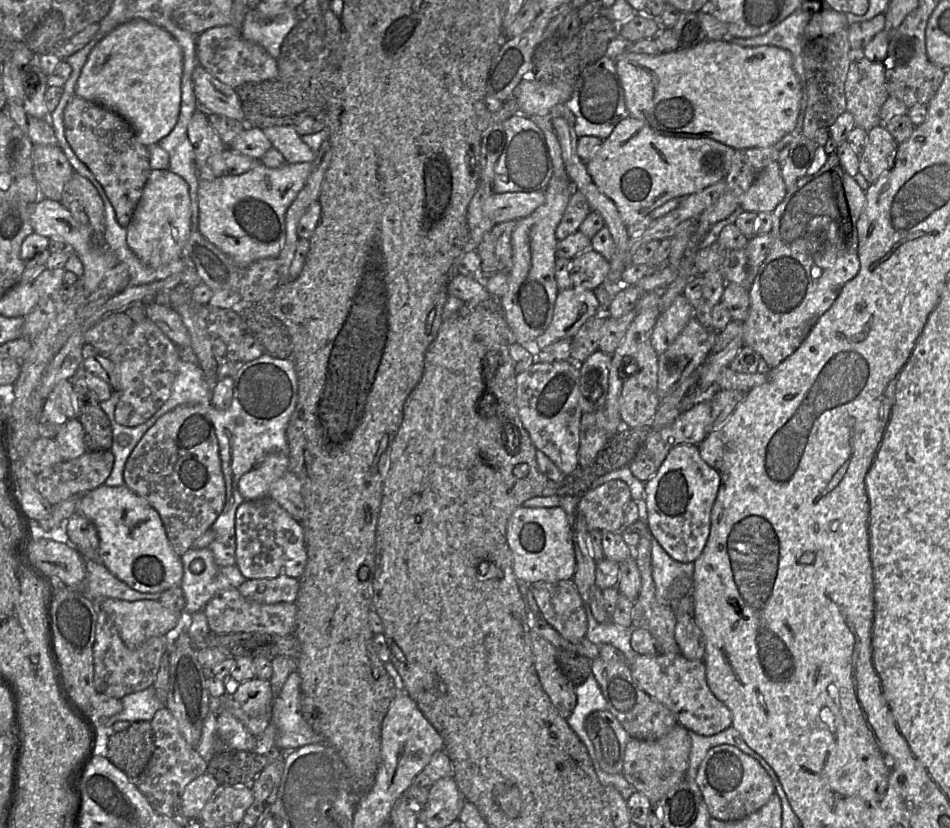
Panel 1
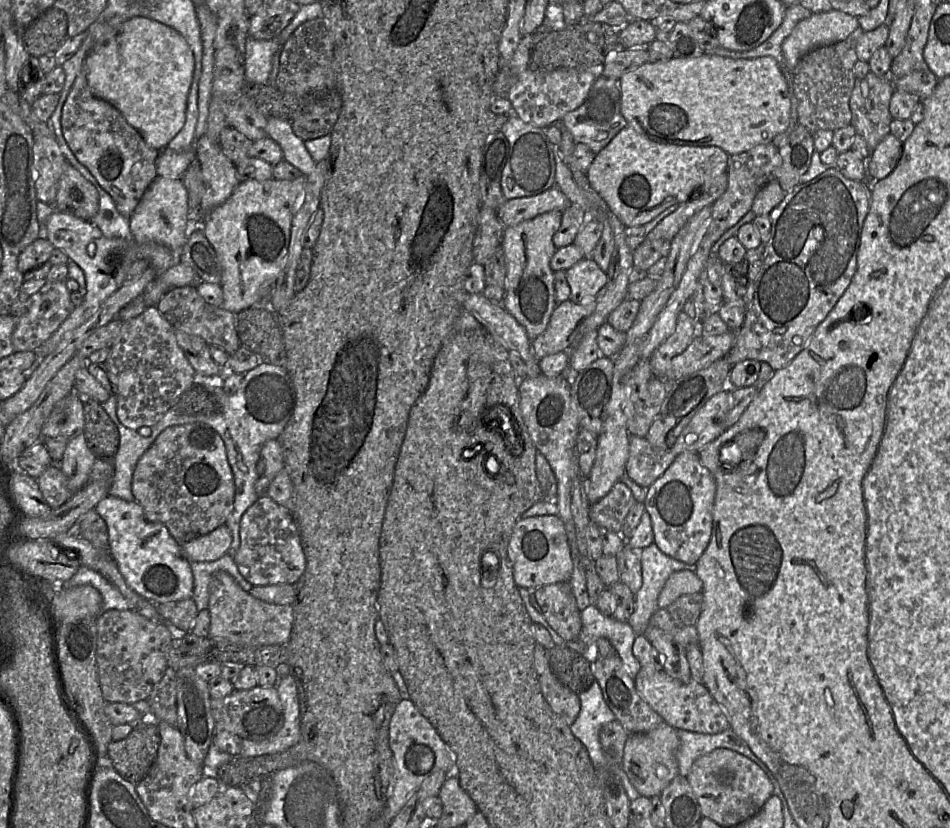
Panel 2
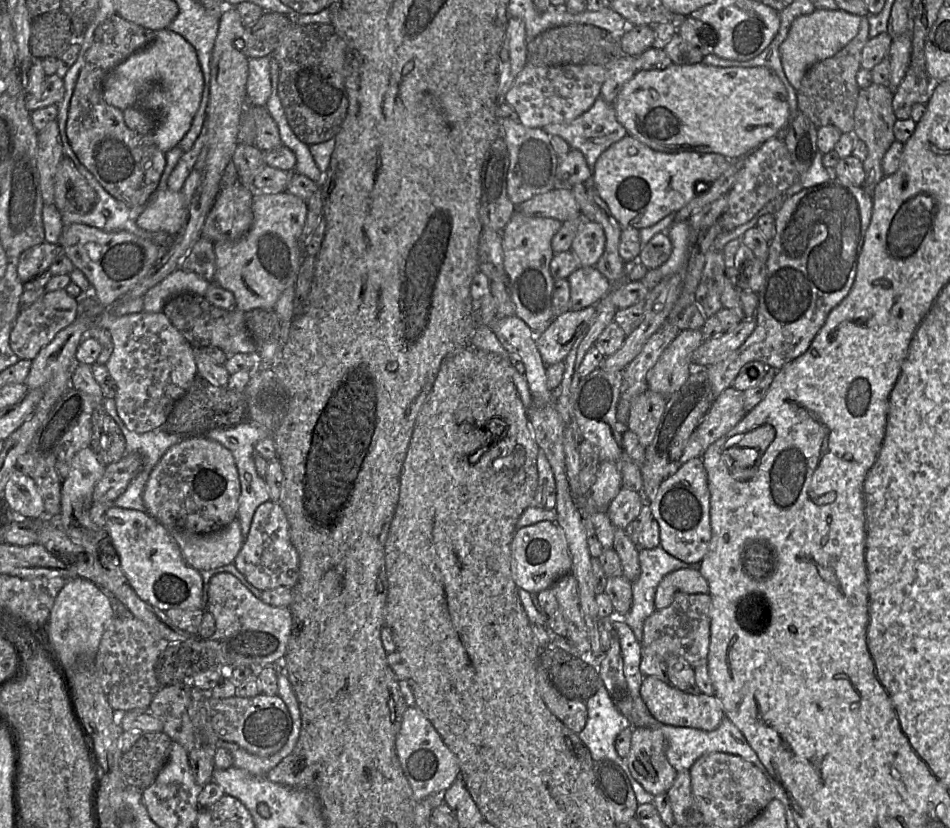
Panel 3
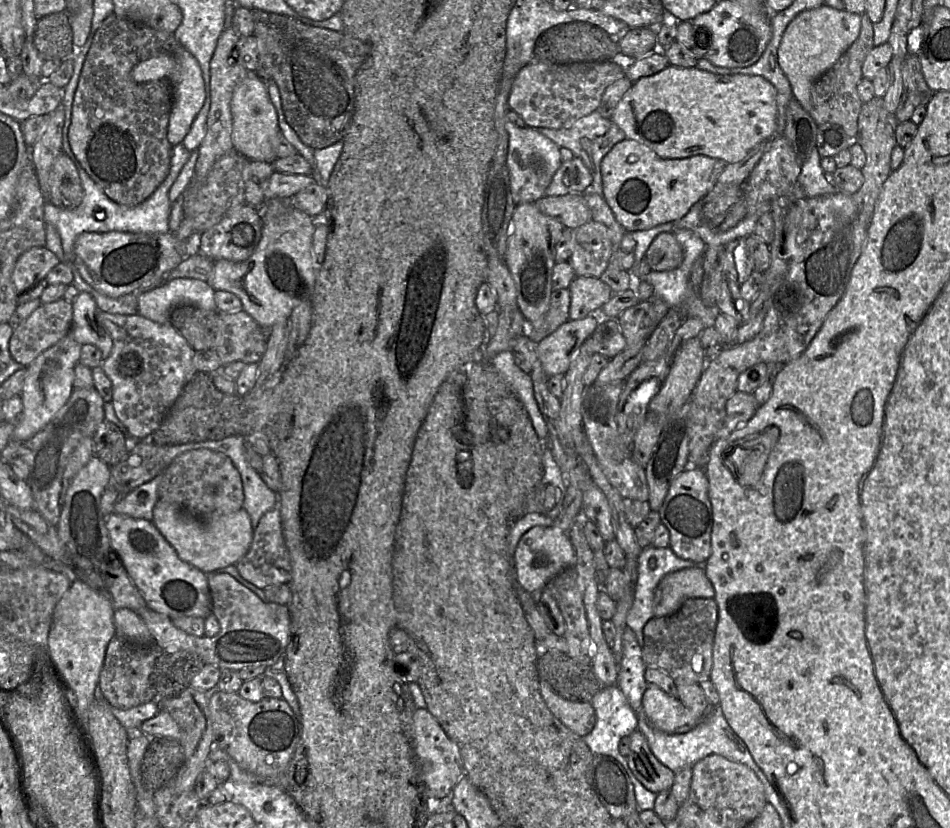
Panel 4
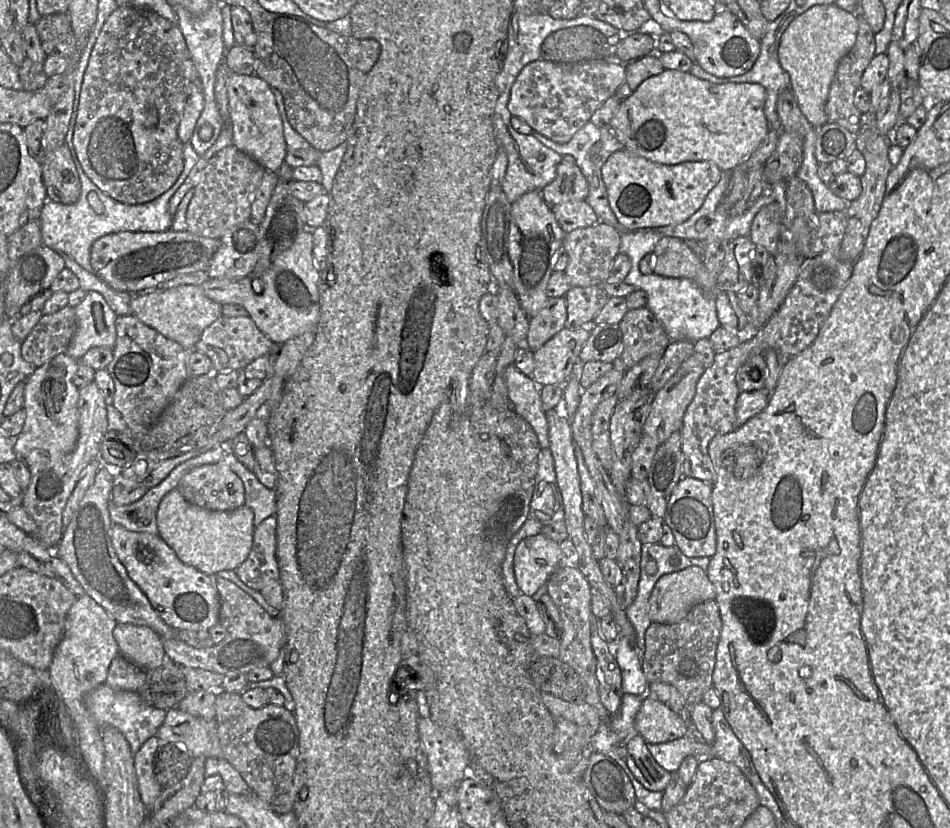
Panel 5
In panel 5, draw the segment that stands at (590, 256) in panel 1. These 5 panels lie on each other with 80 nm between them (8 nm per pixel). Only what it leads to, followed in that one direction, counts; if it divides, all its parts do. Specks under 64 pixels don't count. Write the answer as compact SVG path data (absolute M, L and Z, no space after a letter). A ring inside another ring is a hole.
M602 285L571 287L566 294L567 320L565 328L588 327L601 312L609 295Z

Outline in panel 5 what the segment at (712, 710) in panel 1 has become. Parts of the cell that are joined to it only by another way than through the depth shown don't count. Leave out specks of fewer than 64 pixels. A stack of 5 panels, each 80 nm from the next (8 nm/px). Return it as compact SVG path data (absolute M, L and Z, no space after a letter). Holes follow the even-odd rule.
M645 695L635 717L635 728L646 743L659 744L670 742L687 734L684 718L667 705Z

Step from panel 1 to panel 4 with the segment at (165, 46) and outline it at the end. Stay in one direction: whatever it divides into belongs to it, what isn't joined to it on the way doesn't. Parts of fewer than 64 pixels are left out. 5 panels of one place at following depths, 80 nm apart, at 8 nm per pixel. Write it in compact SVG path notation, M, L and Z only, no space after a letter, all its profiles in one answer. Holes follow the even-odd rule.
M179 44L173 53L163 53L135 65L131 71L131 77L137 83L166 78L173 84L173 104L167 139L173 147L182 144L206 99L205 83L196 58Z

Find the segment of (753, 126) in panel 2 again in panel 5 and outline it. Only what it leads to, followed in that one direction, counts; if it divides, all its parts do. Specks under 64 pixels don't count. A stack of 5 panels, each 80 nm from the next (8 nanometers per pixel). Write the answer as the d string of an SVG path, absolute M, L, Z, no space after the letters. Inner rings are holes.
M665 69L662 73L649 77L644 80L635 92L621 101L621 104L613 116L610 126L611 131L616 138L622 143L623 148L629 152L644 157L650 161L674 165L690 161L711 161L715 163L723 172L731 172L738 168L755 149L763 142L769 132L766 116L764 114L764 104L766 100L766 90L758 83L713 83L694 76L691 72L680 70Z

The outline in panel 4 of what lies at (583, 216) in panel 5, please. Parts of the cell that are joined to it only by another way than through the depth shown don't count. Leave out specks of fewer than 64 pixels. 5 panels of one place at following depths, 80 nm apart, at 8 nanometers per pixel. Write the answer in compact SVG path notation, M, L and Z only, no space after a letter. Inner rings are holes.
M584 195L544 196L535 203L543 214L555 218L565 228L573 230L592 221Z

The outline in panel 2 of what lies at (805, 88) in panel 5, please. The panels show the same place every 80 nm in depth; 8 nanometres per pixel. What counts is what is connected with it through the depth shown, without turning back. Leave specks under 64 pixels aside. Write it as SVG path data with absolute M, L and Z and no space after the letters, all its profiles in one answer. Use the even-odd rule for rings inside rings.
M839 10L813 13L798 22L782 43L787 68L794 71L800 59L808 52L845 40L858 27L857 17Z

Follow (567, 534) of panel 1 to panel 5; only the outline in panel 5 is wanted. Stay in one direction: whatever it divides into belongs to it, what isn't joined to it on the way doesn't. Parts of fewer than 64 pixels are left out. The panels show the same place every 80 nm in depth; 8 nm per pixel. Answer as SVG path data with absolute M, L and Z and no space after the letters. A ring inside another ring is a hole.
M543 534L520 541L514 556L514 574L521 592L532 597L563 563L561 545Z

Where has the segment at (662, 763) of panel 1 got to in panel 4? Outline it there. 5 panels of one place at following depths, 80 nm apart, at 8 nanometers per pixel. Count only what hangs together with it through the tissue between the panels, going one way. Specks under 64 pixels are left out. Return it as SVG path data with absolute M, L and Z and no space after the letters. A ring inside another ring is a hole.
M635 730L630 735L627 764L636 779L655 794L670 790L675 773L657 760L651 752L646 737Z

